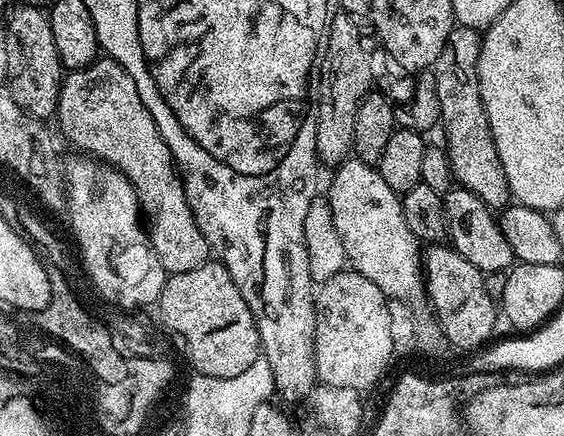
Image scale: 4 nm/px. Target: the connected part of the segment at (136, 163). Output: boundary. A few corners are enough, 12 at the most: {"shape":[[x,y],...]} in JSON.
{"shape":[[100,57],[68,71],[54,119],[132,182],[168,275],[208,242],[138,85]]}

